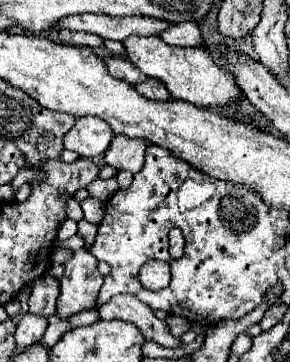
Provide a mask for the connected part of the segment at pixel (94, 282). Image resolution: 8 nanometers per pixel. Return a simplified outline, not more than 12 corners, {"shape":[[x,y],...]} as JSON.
{"shape":[[73,251],[59,283],[59,317],[91,309],[103,285],[97,259]]}

